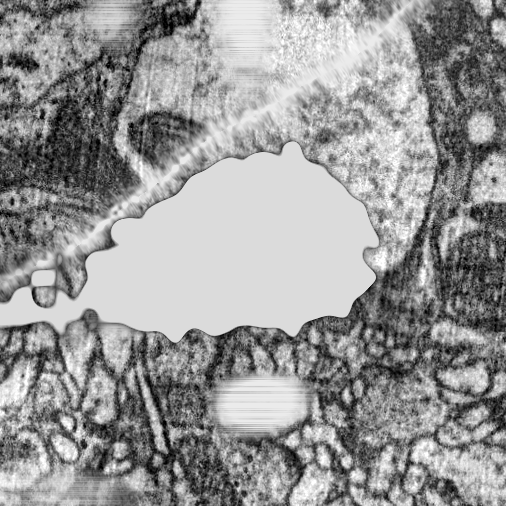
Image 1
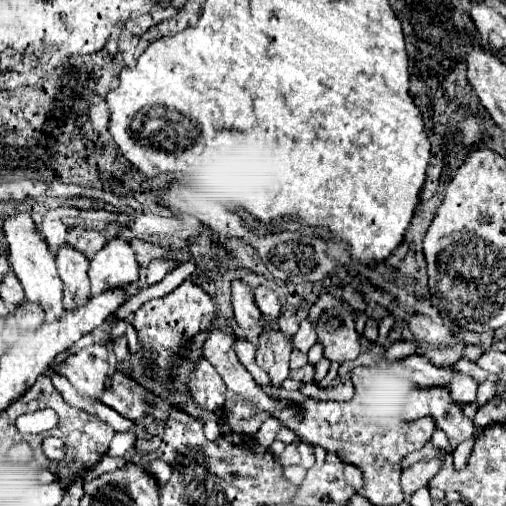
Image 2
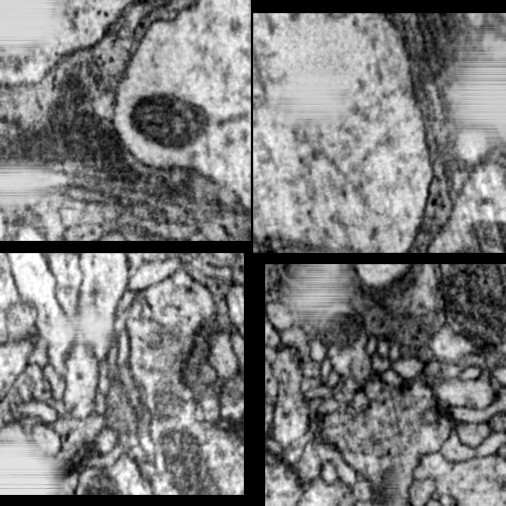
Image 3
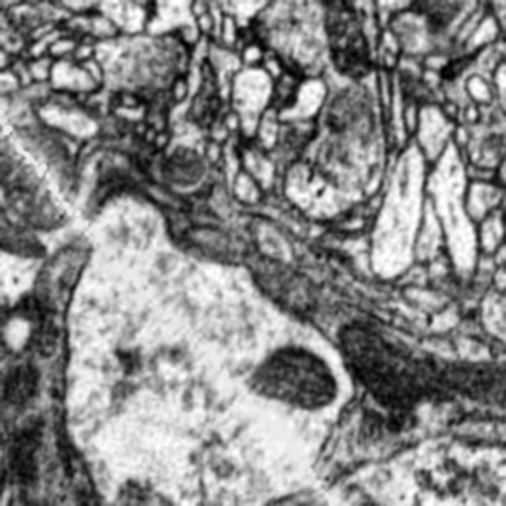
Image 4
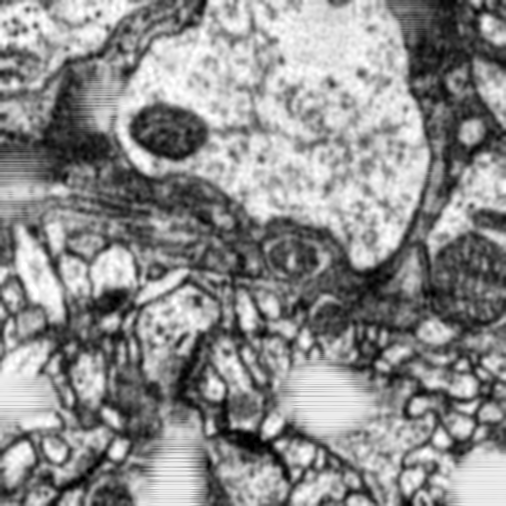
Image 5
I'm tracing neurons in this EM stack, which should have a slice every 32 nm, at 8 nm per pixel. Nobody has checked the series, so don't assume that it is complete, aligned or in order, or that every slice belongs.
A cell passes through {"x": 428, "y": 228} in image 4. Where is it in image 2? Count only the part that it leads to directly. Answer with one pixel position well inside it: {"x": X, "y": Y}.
{"x": 74, "y": 269}

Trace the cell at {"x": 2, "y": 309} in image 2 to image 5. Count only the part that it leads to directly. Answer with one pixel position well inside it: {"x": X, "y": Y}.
{"x": 0, "y": 312}

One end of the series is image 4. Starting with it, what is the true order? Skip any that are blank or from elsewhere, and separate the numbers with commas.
4, 1, 3, 5, 2

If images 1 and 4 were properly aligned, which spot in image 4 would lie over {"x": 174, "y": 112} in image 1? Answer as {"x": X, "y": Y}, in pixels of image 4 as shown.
{"x": 289, "y": 406}

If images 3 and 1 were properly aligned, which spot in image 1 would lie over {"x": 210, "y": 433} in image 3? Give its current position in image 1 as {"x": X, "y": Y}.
{"x": 227, "y": 439}

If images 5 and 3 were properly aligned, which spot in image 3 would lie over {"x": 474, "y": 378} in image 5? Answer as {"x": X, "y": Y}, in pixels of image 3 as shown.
{"x": 485, "y": 388}

